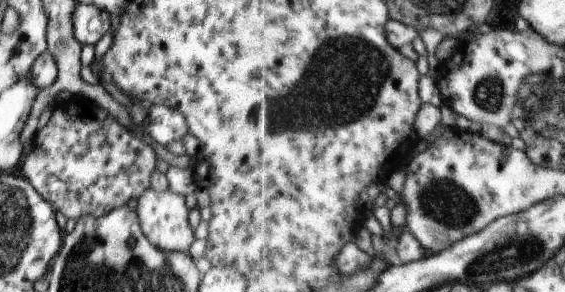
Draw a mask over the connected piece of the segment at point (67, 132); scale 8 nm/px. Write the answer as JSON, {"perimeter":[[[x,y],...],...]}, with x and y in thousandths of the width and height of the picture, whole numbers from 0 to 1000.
{"perimeter":[[[133,322],[101,356],[83,421],[60,455],[37,572],[41,606],[67,675],[83,685],[96,723],[106,723],[117,753],[138,753],[147,740],[173,747],[189,736],[196,719],[221,705],[232,675],[244,678],[264,640],[264,606],[276,579],[274,541],[271,507],[257,476],[242,476],[186,373]]]}

